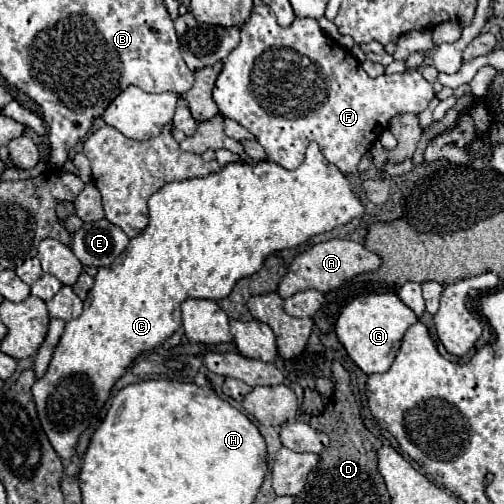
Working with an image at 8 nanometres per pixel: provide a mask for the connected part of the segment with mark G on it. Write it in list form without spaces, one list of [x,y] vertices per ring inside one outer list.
[[[372,293],[372,295],[360,295],[352,299],[348,305],[344,305],[334,325],[334,331],[338,335],[338,341],[344,345],[348,357],[366,375],[372,375],[390,369],[406,329],[416,321],[418,317],[414,315],[414,311],[408,309],[396,293]]]

